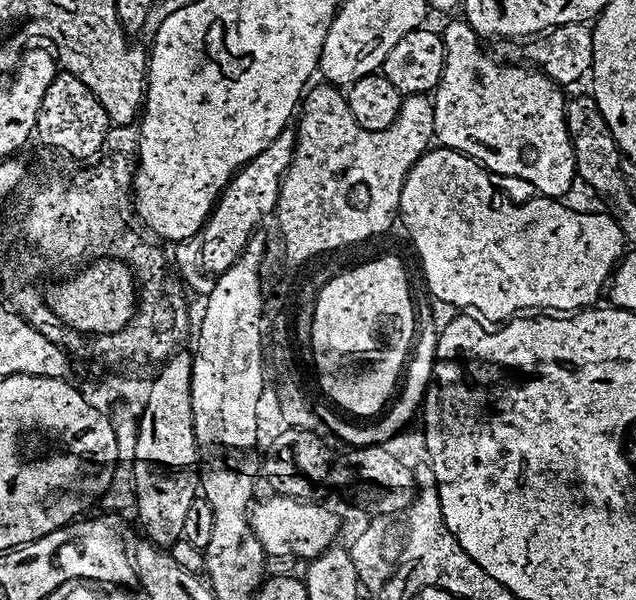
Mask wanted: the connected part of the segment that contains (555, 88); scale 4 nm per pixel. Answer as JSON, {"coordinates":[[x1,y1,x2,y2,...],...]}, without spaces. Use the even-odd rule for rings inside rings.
{"coordinates":[[461,18,442,28,441,35,445,62,432,97,436,143,465,153,492,175,517,178,531,184,535,188,533,190,542,196,564,199,577,178,572,140,568,134,564,89,534,67,531,69,495,61,481,48,478,33]]}

